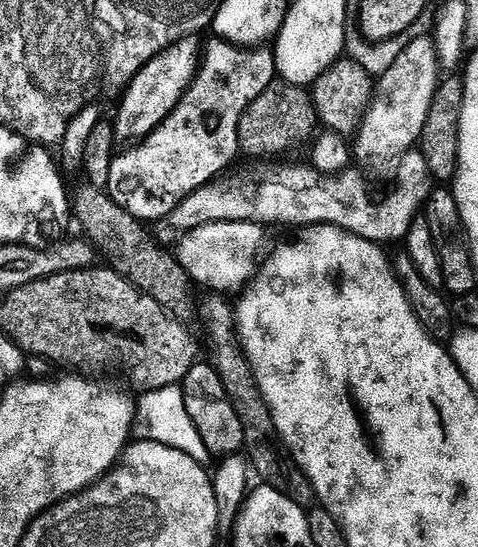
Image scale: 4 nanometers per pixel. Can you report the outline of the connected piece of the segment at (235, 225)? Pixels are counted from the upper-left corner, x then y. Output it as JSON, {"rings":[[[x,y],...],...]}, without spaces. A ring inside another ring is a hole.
{"rings":[[[213,222],[186,232],[185,240],[175,251],[175,256],[196,286],[203,286],[213,293],[228,293],[248,282],[254,272],[253,254],[259,247],[260,226],[249,222]]]}

